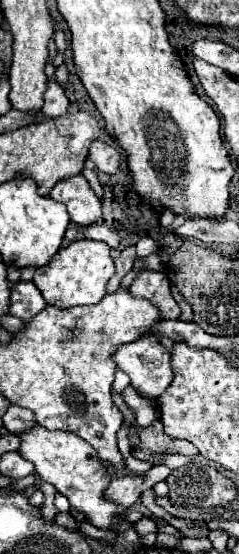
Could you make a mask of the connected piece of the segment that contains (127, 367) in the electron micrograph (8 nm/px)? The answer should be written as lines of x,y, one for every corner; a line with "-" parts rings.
142,336
130,344
118,346
114,362
130,376
130,386
150,400
156,400
172,380
170,352
154,340
154,336

